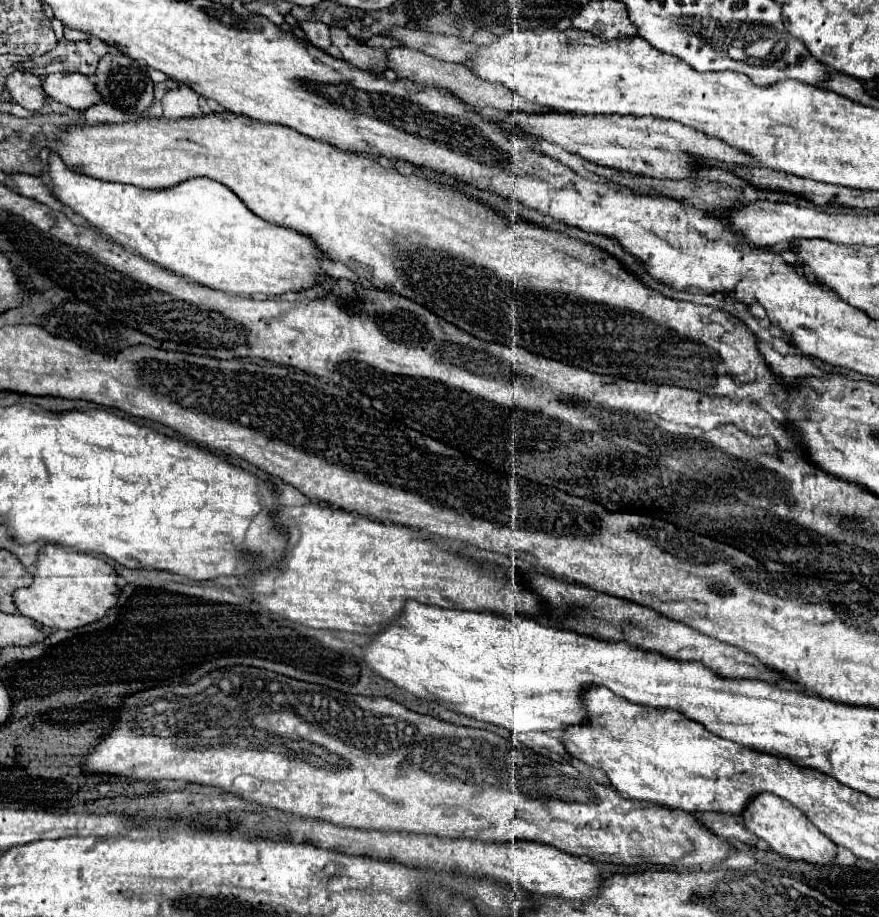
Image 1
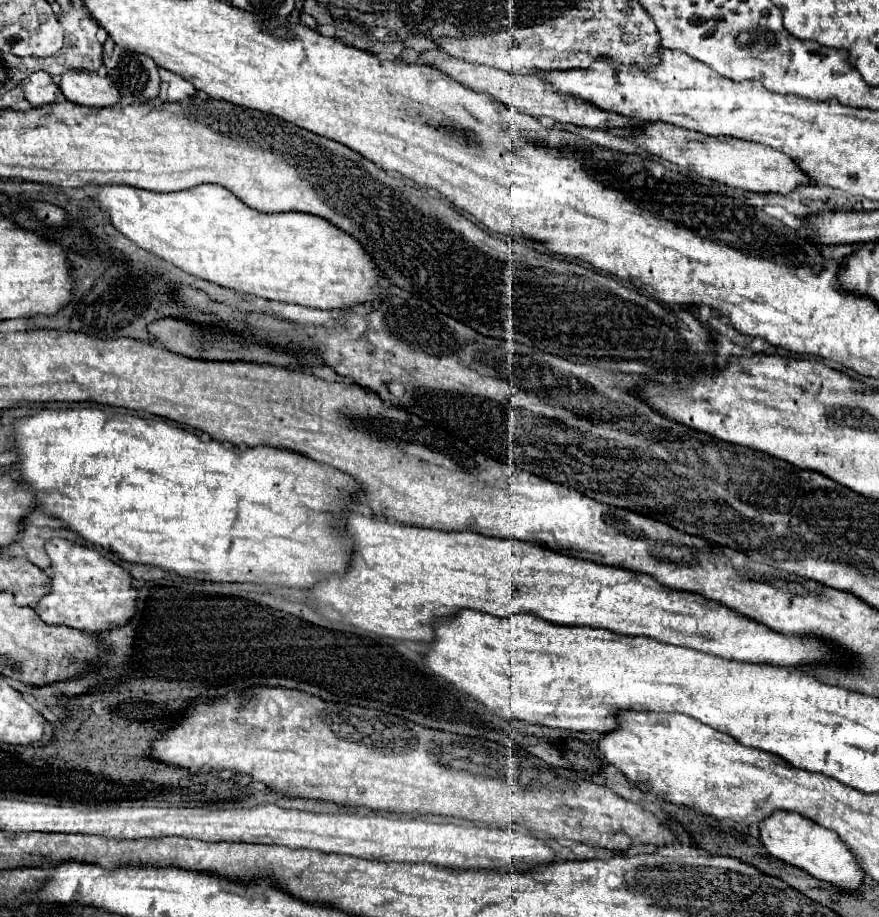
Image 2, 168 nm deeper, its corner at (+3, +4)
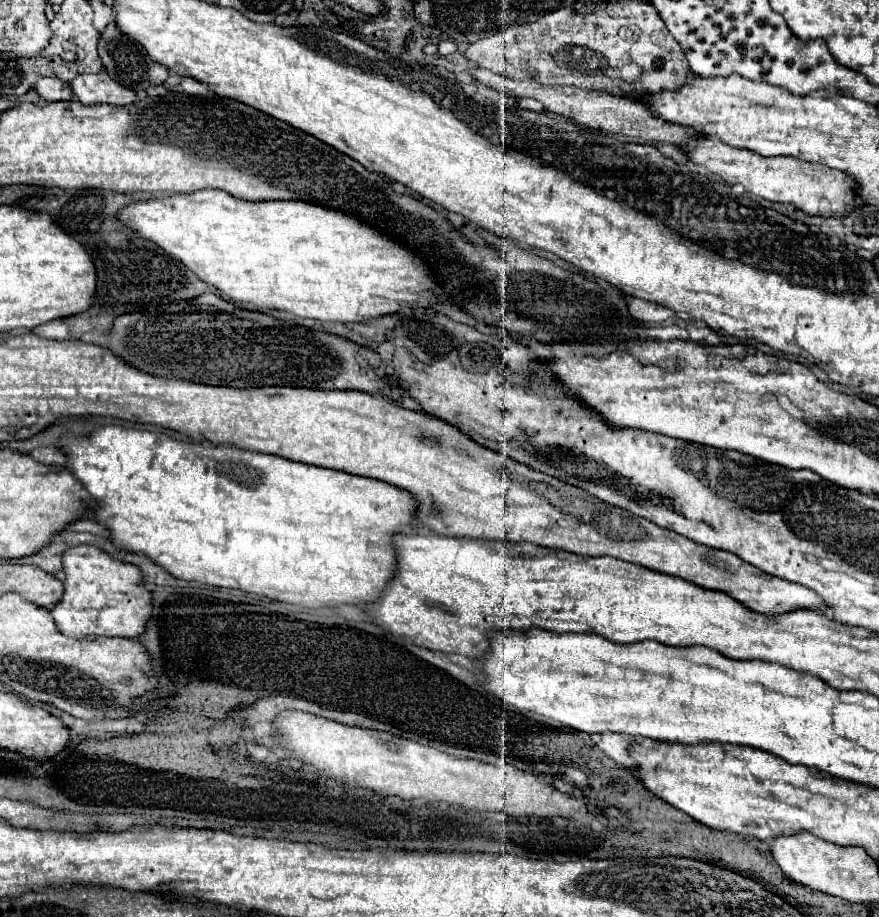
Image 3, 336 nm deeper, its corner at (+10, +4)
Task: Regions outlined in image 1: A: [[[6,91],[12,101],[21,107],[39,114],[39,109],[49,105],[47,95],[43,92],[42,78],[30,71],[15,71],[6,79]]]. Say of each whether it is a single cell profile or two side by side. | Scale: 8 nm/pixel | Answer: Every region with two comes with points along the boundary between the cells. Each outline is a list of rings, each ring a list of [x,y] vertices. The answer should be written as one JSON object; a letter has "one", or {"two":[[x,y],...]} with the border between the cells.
{"A":"one"}

